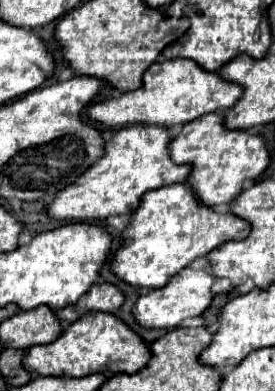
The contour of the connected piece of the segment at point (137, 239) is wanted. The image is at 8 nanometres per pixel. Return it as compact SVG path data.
M189 183L165 185L143 195L129 227L123 231L123 247L115 253L113 273L123 281L139 287L163 287L177 271L187 267L193 259L211 253L225 241L245 239L251 233L251 223L233 215L219 213L203 205Z

